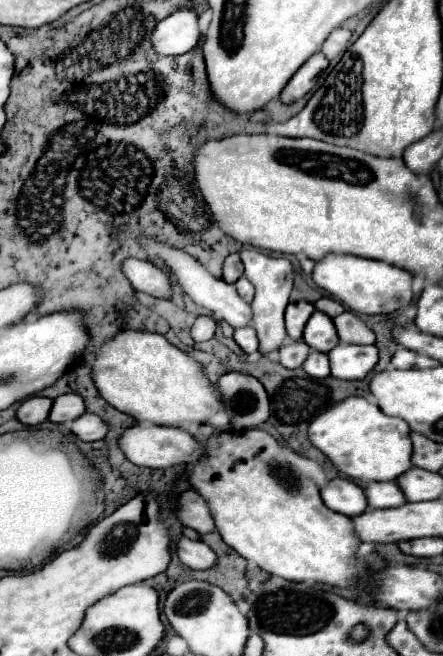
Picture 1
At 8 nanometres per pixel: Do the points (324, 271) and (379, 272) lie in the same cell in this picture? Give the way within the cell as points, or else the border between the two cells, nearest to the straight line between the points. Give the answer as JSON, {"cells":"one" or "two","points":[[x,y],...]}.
{"cells":"one","points":[[350,276]]}

